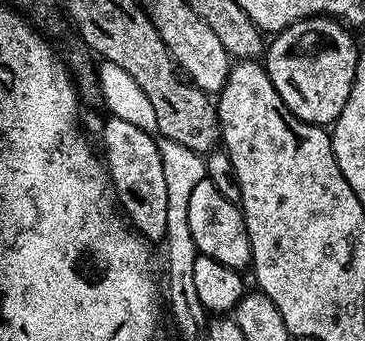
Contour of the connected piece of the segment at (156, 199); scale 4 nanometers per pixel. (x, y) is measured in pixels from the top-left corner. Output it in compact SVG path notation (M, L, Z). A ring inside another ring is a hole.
M108 116L101 133L103 145L107 151L105 154L106 168L109 171L109 180L113 185L114 198L124 213L126 220L137 230L145 240L151 243L164 242L167 231L167 179L163 170L162 148L152 138L152 132L128 123L125 119Z

